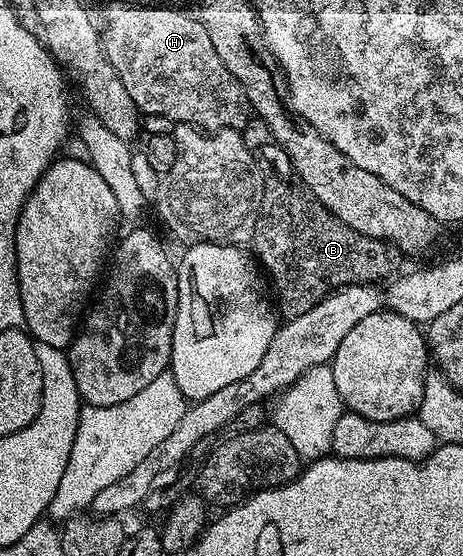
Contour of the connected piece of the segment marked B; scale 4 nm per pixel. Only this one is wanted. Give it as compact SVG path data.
M279 168L269 172L253 241L253 252L262 271L271 275L278 311L282 315L284 312L287 320L305 314L305 310L313 310L317 302L336 288L347 284L374 285L379 282L375 280L386 281L400 271L401 253L394 244L369 238L345 226L341 218L317 202L312 192L291 180L286 180Z

